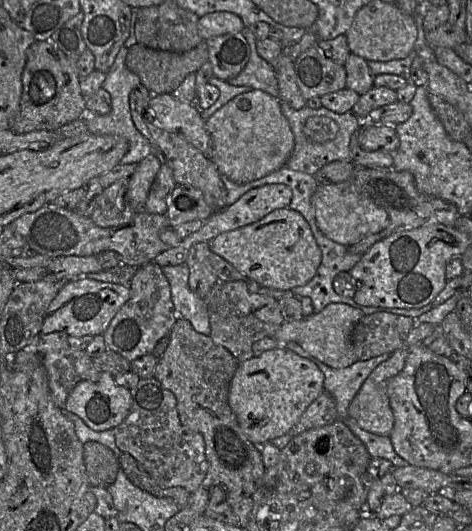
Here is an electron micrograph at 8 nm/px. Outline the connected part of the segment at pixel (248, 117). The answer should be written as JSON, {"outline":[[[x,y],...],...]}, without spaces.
{"outline":[[[251,89],[239,94],[206,118],[211,136],[211,156],[221,176],[245,184],[286,166],[294,149],[294,134],[281,111],[281,101],[271,94]]]}

